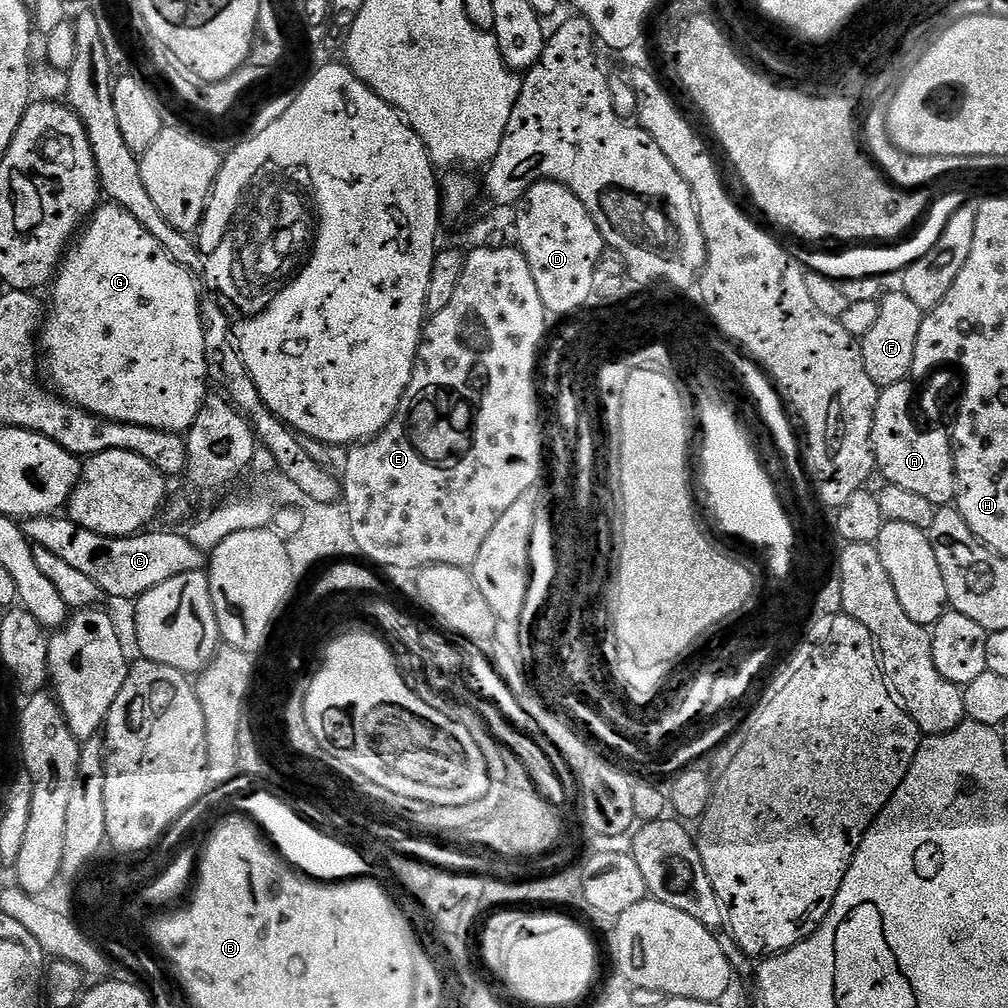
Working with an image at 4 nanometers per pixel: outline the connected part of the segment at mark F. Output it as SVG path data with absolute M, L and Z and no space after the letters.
M902 290L881 295L879 301L878 319L870 329L870 334L866 334L860 341L860 349L864 369L866 374L870 374L870 382L874 382L877 388L883 390L912 376L914 346L918 346L918 330L922 330L926 312L911 298L906 298Z

